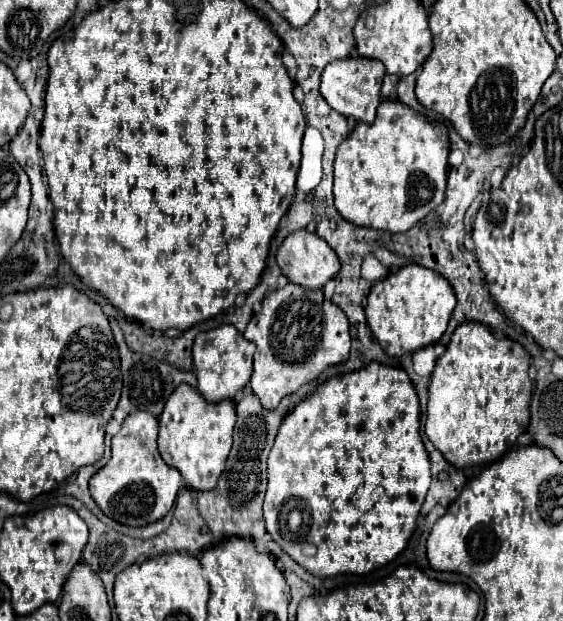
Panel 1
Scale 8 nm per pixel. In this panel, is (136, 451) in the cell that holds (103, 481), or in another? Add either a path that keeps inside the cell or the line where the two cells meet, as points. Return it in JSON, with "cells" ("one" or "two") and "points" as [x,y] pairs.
{"cells":"one","points":[[105,485],[135,465]]}

